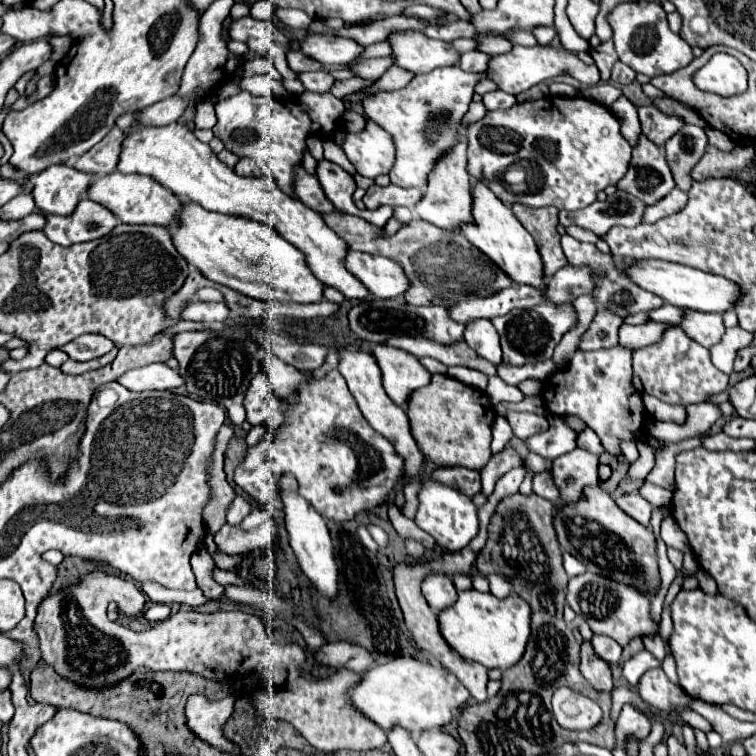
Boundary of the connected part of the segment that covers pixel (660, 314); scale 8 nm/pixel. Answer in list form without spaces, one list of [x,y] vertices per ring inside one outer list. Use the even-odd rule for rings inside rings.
[[[663,304],[661,308],[657,310],[651,310],[651,320],[657,320],[657,322],[671,322],[671,324],[679,324],[681,322],[681,308],[673,308],[671,304]]]

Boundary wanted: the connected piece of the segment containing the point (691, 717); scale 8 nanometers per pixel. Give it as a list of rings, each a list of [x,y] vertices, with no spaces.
[[[678,707],[676,713],[693,728],[700,729],[705,733],[713,731],[711,724],[701,715],[692,710]]]

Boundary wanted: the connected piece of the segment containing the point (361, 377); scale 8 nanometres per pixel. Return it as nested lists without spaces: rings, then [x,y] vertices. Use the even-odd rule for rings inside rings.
[[[347,344],[339,350],[339,356],[341,356],[341,362],[339,362],[339,372],[343,374],[343,378],[347,380],[347,386],[351,390],[351,394],[355,396],[365,420],[371,424],[373,430],[377,430],[381,436],[385,436],[393,446],[395,450],[399,452],[399,456],[403,458],[403,474],[401,478],[397,480],[397,488],[395,488],[395,494],[397,494],[397,506],[401,506],[403,502],[403,490],[401,486],[409,484],[409,482],[415,482],[417,480],[417,474],[421,470],[421,466],[425,464],[425,456],[419,448],[419,444],[415,442],[411,430],[409,430],[409,420],[407,420],[407,414],[403,408],[399,408],[383,390],[381,386],[381,370],[375,362],[375,358],[371,354],[367,354],[365,350],[361,350],[359,346],[353,346],[353,344]]]

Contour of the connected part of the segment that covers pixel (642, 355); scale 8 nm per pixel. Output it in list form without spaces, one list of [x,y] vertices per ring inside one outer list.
[[[669,328],[659,342],[637,348],[633,352],[633,372],[641,380],[647,394],[667,404],[681,406],[697,404],[709,394],[721,394],[729,384],[729,376],[713,366],[709,350],[689,340],[681,328]]]

